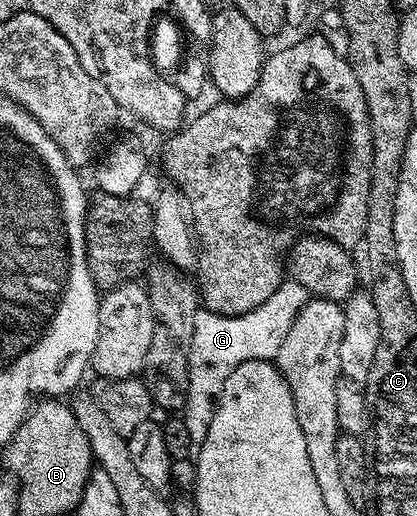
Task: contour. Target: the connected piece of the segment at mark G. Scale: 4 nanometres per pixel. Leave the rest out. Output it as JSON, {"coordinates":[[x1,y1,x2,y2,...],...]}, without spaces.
{"coordinates":[[284,278,257,306,257,310,249,310,249,314,240,316,222,316,216,312,201,310,197,318,193,318,193,346,189,346,189,390,187,406,182,409,181,418,189,429,192,445,205,442,205,434,209,434,209,426,213,422,213,414,217,410,217,402,221,390,225,390,225,378,241,366,241,362,250,360,274,361,281,350,281,342,285,342,285,334,289,334,289,326,297,318,299,311,306,306,309,293,296,280]]}

